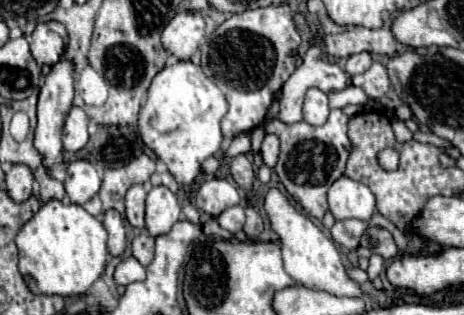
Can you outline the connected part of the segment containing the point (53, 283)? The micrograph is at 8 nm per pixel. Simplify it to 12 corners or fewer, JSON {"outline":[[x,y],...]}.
{"outline":[[44,202],[20,228],[34,294],[78,296],[102,276],[102,222]]}

